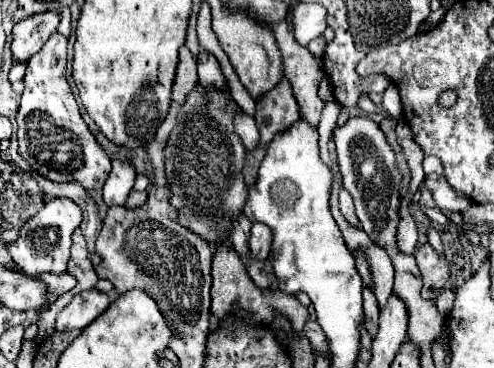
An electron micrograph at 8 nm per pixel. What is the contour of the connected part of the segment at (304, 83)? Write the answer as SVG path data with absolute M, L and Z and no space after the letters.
M285 22L271 26L271 30L281 48L285 78L291 82L299 110L311 126L319 126L319 118L325 102L317 96L317 86L319 86L319 80L323 78L323 68L307 48L295 42L293 32Z

